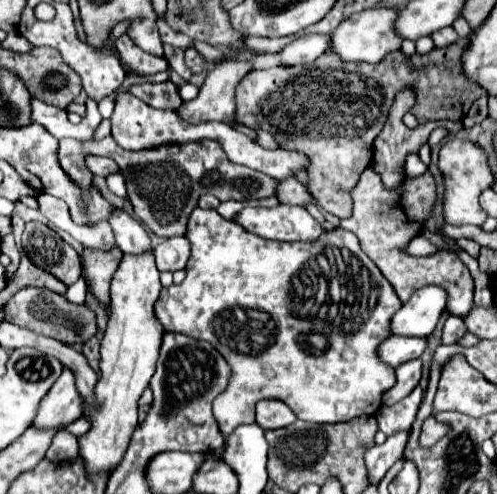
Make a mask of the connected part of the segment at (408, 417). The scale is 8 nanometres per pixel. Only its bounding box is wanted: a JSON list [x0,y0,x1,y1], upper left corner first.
[375,386,423,436]

